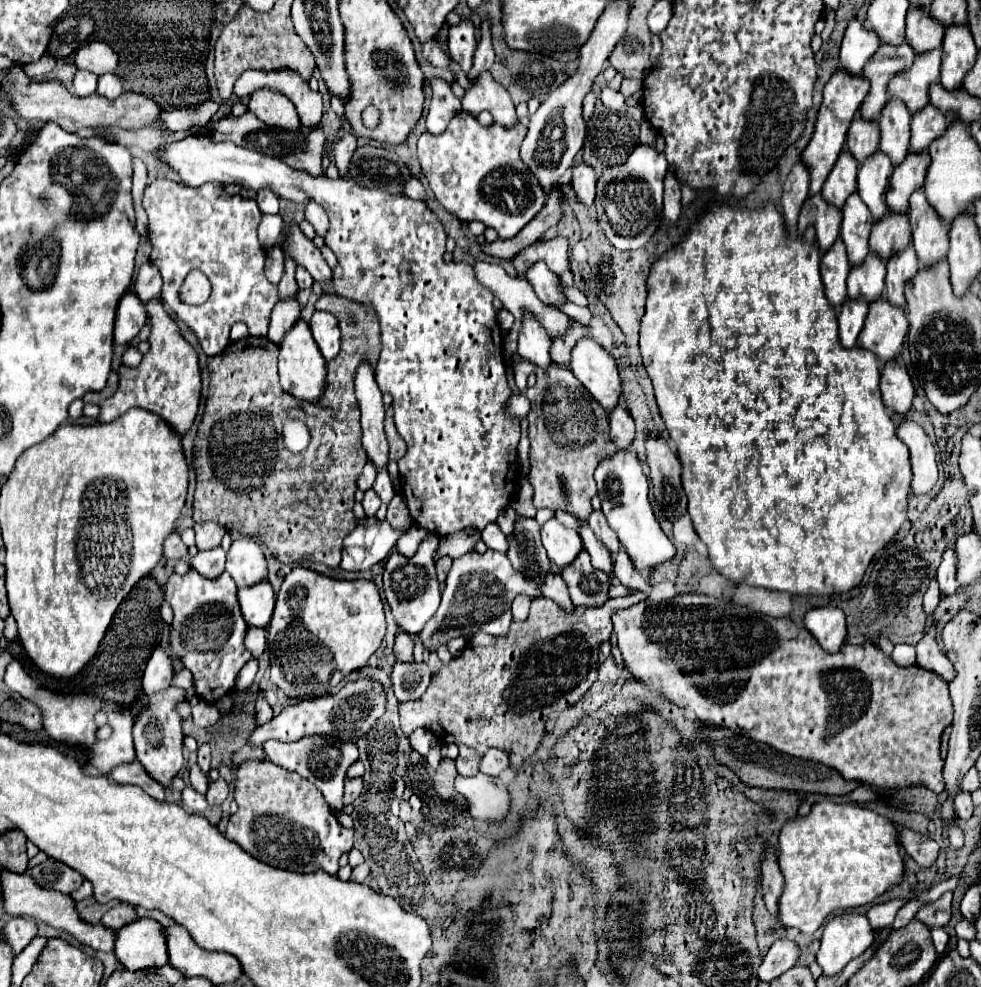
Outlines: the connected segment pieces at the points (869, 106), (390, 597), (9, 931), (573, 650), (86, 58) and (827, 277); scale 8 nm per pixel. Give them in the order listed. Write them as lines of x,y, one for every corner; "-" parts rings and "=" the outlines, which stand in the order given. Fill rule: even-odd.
906,41
898,47
888,43
882,43
878,47
874,57
870,57
870,61
864,65
864,71
862,71
862,75
870,81
870,91
860,107
862,117
878,119
878,113
882,111
882,105
886,105
886,99
888,99
890,77
902,71
906,63
912,61
912,57
914,57
914,51
=
428,533
414,557
406,559
394,551
384,565
384,597
392,609
398,627
402,627
410,635
420,633
420,629
432,619
440,605
440,583
436,579
436,569
432,561
432,553
436,547
438,537
434,533
=
14,917
14,919
10,919
4,925
2,935
8,939
8,943
12,945
14,953
20,953
38,935
38,927
36,927
36,921
34,919
=
632,591
624,597
616,597
606,601
600,607
574,607
572,613
564,611
552,599
534,599
530,607
530,615
524,623
512,621
506,635
488,635
484,631
476,631
462,653
454,657
448,665
440,667
438,673
432,675
428,689
422,697
398,703
400,707
400,727
406,735
414,729
422,727
436,735
440,743
456,743
460,747
460,755
456,759
456,769
460,775
476,775
478,761
484,757
486,749
498,747
506,749
522,759
530,757
544,737
544,723
548,715
556,709
568,709
580,701
580,697
590,689
596,681
598,673
598,643
608,641
612,635
610,617
614,609
630,607
640,601
646,601
648,595
644,591
=
90,41
78,49
78,53
74,57
74,65
80,71
104,75
104,73
110,73
116,69
118,57
110,49
110,45
106,45
102,41
=
838,237
832,249
822,255
820,273
828,301
838,309
846,299
846,277
850,273
850,261
846,261
846,245
842,237

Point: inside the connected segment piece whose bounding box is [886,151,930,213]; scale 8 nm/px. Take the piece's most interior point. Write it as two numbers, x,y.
908,176

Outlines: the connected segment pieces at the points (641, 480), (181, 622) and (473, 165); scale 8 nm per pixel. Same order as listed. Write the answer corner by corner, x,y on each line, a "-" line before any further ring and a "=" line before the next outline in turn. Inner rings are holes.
620,449
612,457
604,457
594,473
598,483
598,497
602,501
602,511
610,525
616,529
620,543
624,545
626,553
634,561
638,571
648,571
654,565
676,557
676,549
670,539
660,529
654,511
648,501
648,479
642,473
642,465
636,451
=
190,569
186,575
174,573
170,577
166,595
174,609
174,619
170,625
170,649
180,657
184,667
192,671
196,695
214,705
234,689
240,669
252,657
244,647
248,625
240,613
236,585
228,573
222,573
216,579
206,579
196,569
=
462,111
450,121
448,129
442,135
432,133
420,135
418,139
420,167
440,205
454,213
460,221
480,221
486,227
496,229
500,239
510,239
516,233
520,233
520,229
528,225
546,203
546,191
542,189
540,181
530,173
526,163
520,159
520,141
526,137
526,131
528,129
520,121
508,127
498,123
484,127
476,121
476,117

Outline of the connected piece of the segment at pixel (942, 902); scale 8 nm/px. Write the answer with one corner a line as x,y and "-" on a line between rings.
952,891
942,893
934,903
924,905
916,913
916,919
928,927
944,927
950,921
950,901
952,901

